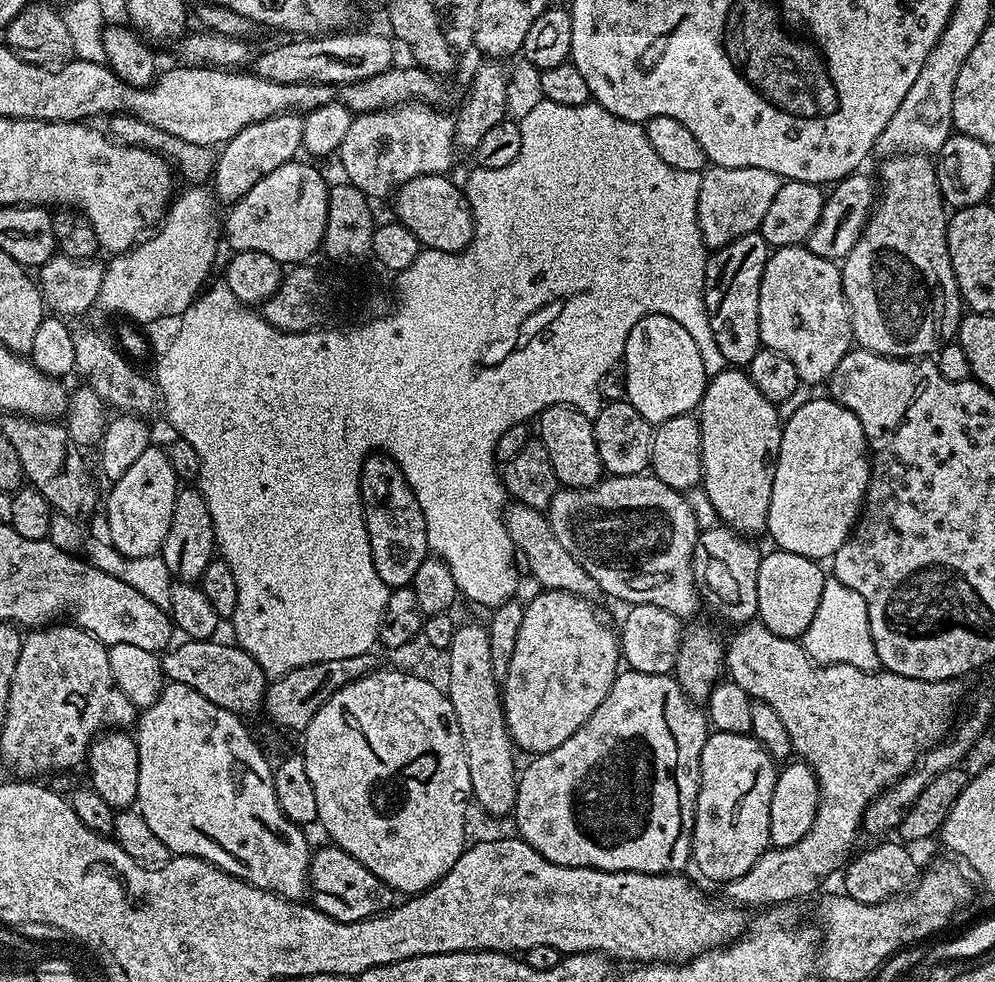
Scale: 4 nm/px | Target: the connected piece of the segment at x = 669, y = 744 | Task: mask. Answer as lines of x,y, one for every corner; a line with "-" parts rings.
624,670
617,675
616,680
610,686
610,690
606,694
606,698
602,698
602,703
598,705
598,710
594,710
594,714
590,714
590,718
586,718
586,722
582,722
582,726
578,726
578,730
574,730
574,734
570,734
570,738
566,738
566,742
562,742
562,746
554,746
554,750
542,752
531,757
532,760
528,765
523,765
522,771
518,776
518,798
516,799
516,810
514,813
514,821
516,820
516,828
519,839
524,840
531,848
538,850
538,854
542,854
542,858
546,858
550,862
554,862
558,866
570,866
571,868
597,868
598,870
606,870
607,872
645,872
646,874
662,874
670,872
680,874
685,871
684,867
689,867
692,858
692,831
694,830
694,814
696,813
696,799
698,798
698,790
700,789
700,759
702,758
702,746
706,746
706,738
710,734
710,721
703,711
700,712
695,703
688,699
688,695
682,690
682,686
677,682
675,675
669,674
642,674
631,670

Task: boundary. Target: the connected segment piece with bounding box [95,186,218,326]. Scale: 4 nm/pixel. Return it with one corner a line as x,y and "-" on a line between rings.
190,186
171,201
153,238
145,237
127,251
115,253
105,265
101,289
95,302
97,311
126,314
133,323
145,326
162,318
179,318
203,291
218,250
218,218
213,193
204,186

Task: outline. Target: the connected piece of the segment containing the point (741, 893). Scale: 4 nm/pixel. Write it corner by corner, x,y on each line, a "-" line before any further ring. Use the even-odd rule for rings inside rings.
745,622
739,625
735,631
736,633
729,640
726,640
724,650
727,675
735,684
742,686
742,690
746,690
746,694
751,696
753,701
761,700
762,702
766,702
766,706
772,707
778,714
778,718
782,718
782,723
786,726
786,734
790,734
793,753
803,763
809,764
813,774
816,775
816,781
820,787
820,802
818,804
818,810
814,814
814,822
810,826
810,830
806,830
806,834
802,838
798,838
798,842
794,842
794,846
786,846
785,848
769,847
760,855
758,862
754,862
754,866
750,870
746,870
746,874
742,874
742,878
734,878
723,885
725,892
723,895
731,903
737,906
743,906
748,910
751,910
751,908
764,910
769,906
788,906
791,900
800,900
803,896
810,895
819,886
820,880
826,879
836,867
838,867
837,869
841,867
845,857
853,851
851,848
852,843
856,840
856,835
861,835
864,815
870,806
870,802
874,802
876,795
879,792
887,790
895,780
899,780
900,777
911,772
919,764
920,757
928,749
939,744
941,740
945,739
951,733
954,727
954,717
957,715
956,703
960,700
960,688
956,680
923,680
922,678
906,678
902,674
894,674
887,670
863,672
862,670
858,670
858,666
850,666
849,664
817,664
815,660
810,659
804,653
803,643
797,642
795,639
779,637
778,634
772,633
767,629
767,626
759,622

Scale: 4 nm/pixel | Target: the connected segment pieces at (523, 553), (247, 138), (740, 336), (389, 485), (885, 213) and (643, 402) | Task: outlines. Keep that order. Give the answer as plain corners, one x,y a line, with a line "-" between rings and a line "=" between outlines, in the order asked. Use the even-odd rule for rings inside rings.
515,502
509,503
504,509
504,525
510,534
512,543
518,549
523,563
524,560
528,563
527,571
532,573
534,578
538,578
538,582
541,583
544,590
573,592
575,596
585,598
597,595
598,589
594,578
590,578
590,574
586,574
586,570
582,570
582,566
576,561
574,554
570,554
570,550
562,547
562,542
558,542
547,515
541,509
=
284,112
281,116
271,116
262,122
246,126
234,138
230,138
219,149
214,177
214,192
221,200
235,202
241,200
266,174
278,170
278,166
291,164
297,159
296,151
303,149
304,116
294,112
=
759,231
740,236
709,255
704,271
704,301
710,330
714,330
714,342
718,342
718,350
722,350
725,365
747,366
762,347
758,330
758,294
769,255
768,243
=
373,454
364,459
360,471
360,501
364,503
372,565
378,570
378,578
382,578
389,589
409,587
418,566
430,555
428,531
422,506
392,457
=
897,154
889,156
883,161
880,168
880,180
878,176
878,203
873,207
872,215
868,217
864,225
864,232
858,238
854,250
844,257
840,264
840,277
842,278
842,290
848,303
848,312
852,315
852,339
857,345
870,350
879,356
890,356
894,360
907,360
909,358
928,358
937,350
944,347
959,333
962,319
962,301
960,288
956,284
956,275
950,262
948,253
948,218
944,197
940,194
940,187
936,181
935,163
924,154
=
646,314
638,322
634,322
634,330
630,330
630,338
626,338
624,347
624,392
629,404
655,426
670,418
678,418
695,413
700,407
704,391
708,389
709,374
702,362
702,354
698,354
698,346
694,338
690,338
690,330
674,322
666,314

